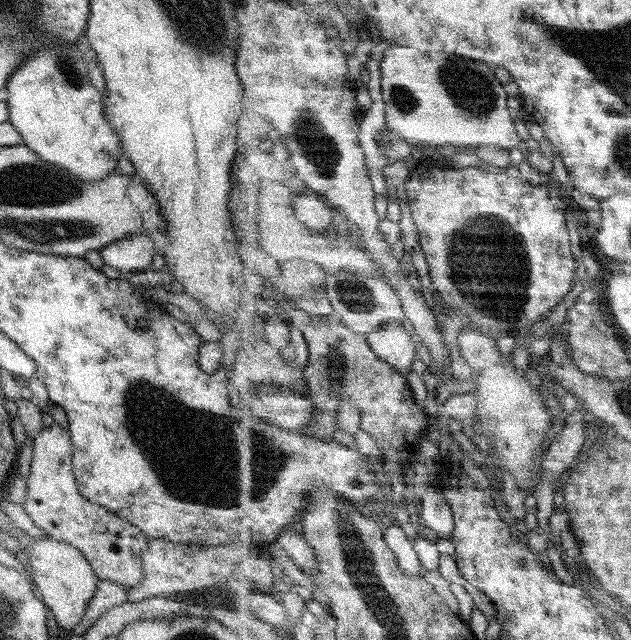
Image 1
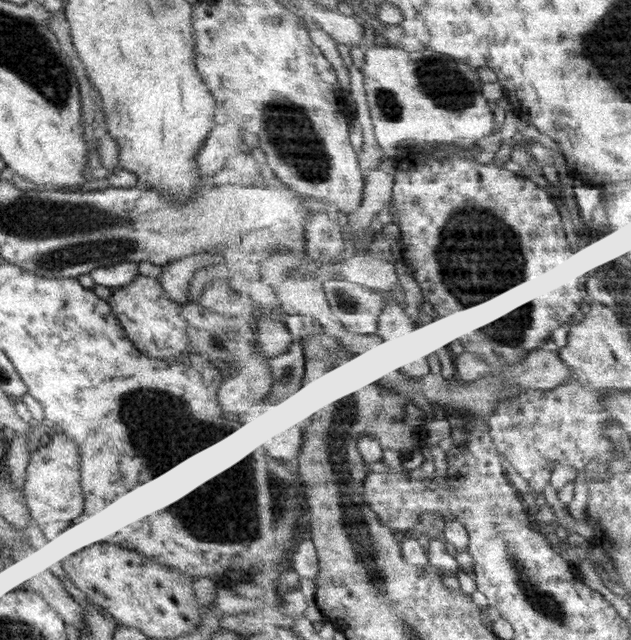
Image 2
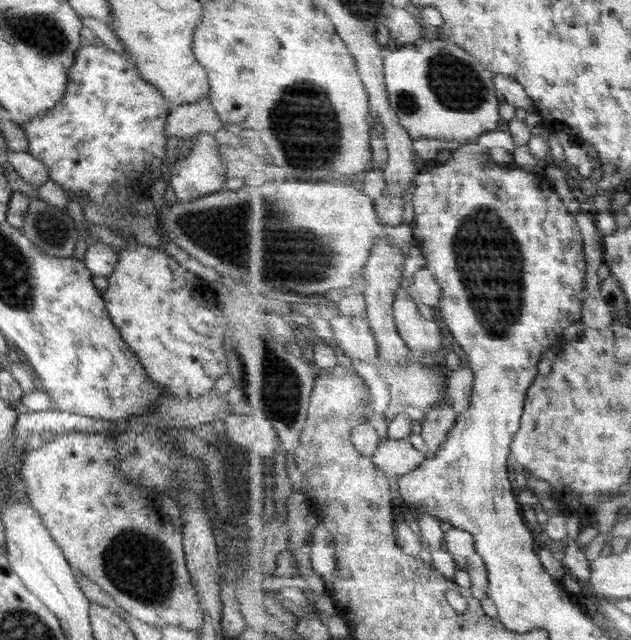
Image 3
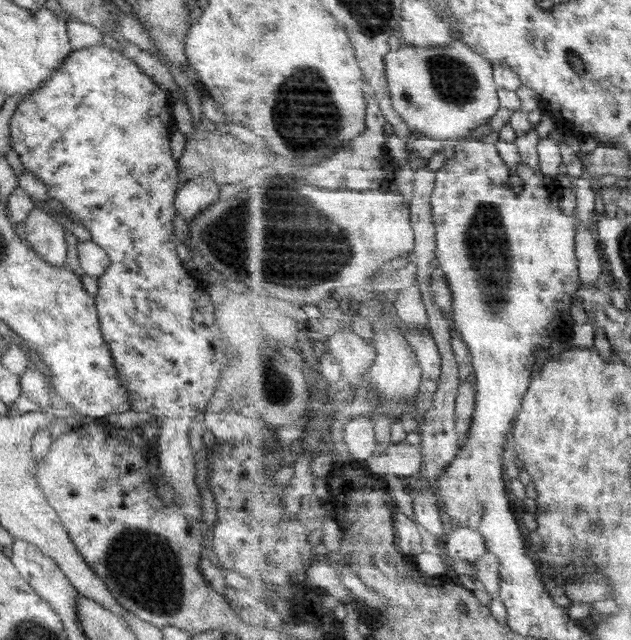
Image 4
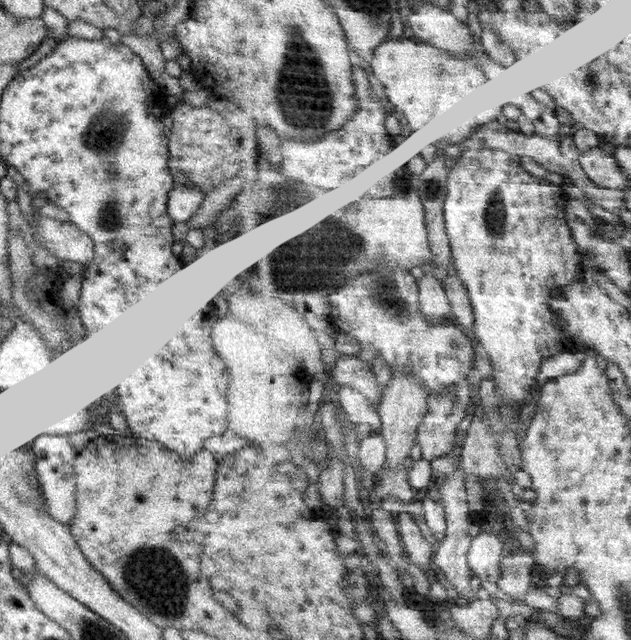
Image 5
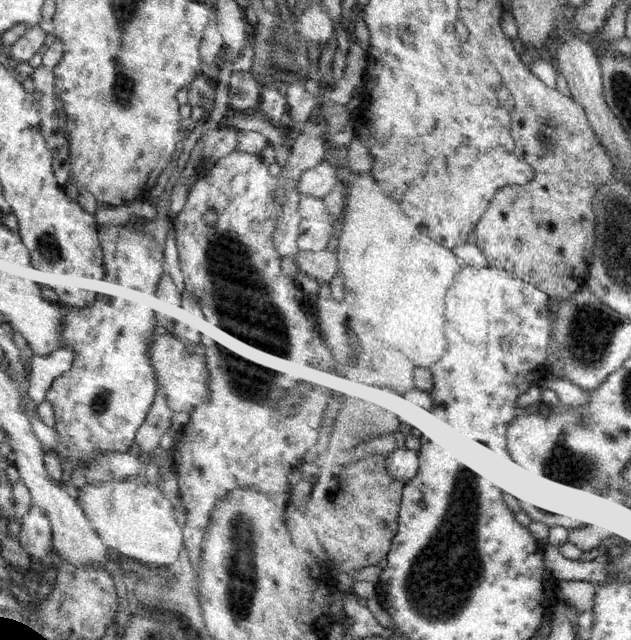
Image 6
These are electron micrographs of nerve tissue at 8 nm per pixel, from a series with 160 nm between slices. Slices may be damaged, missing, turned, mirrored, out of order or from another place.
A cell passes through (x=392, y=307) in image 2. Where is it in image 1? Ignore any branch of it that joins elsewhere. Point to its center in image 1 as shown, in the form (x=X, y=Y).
(x=392, y=343)

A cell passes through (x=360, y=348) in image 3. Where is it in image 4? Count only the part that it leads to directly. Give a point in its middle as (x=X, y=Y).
(x=356, y=354)

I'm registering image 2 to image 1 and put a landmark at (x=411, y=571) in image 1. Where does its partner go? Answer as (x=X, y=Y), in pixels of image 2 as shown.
(x=429, y=585)

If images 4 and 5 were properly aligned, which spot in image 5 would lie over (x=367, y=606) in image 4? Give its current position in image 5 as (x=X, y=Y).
(x=377, y=620)

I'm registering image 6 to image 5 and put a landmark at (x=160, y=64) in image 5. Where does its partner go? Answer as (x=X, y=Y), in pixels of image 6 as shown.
(x=370, y=609)

